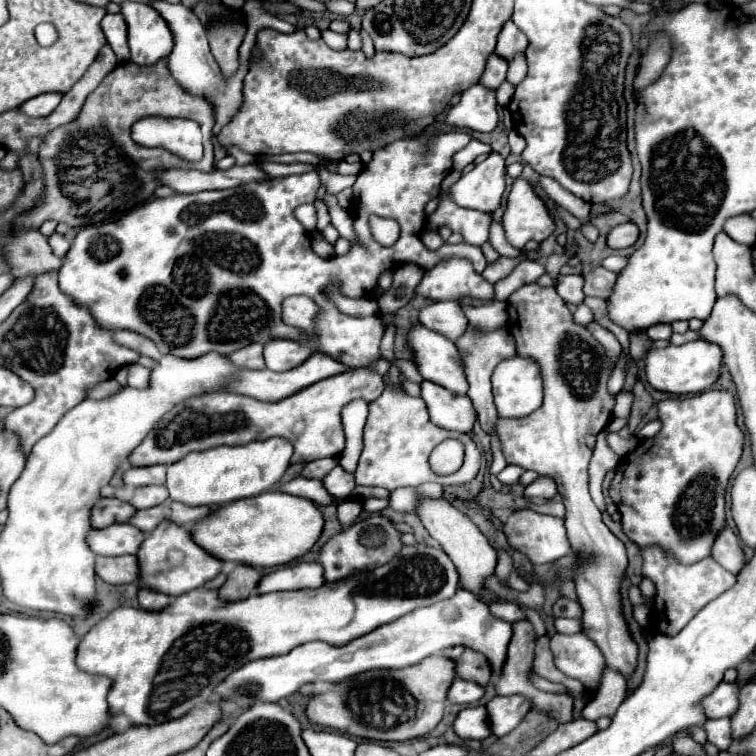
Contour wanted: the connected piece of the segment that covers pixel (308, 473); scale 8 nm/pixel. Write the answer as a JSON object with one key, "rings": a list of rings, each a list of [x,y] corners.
{"rings":[[[321,458],[321,460],[313,460],[313,462],[305,464],[305,468],[303,468],[301,476],[323,480],[323,474],[325,474],[327,470],[333,470],[333,466],[337,466],[337,460],[335,460],[335,458]]]}

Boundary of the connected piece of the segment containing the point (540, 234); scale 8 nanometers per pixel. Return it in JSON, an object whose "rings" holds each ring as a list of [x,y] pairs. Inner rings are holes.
{"rings":[[[517,178],[509,190],[503,214],[507,242],[515,248],[523,248],[529,240],[543,242],[553,228],[553,218],[549,216],[543,200],[535,194],[529,182]]]}

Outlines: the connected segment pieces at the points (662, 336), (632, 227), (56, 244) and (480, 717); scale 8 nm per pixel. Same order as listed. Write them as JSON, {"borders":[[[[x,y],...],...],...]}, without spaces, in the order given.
{"borders":[[[[655,324],[647,328],[647,336],[651,340],[667,340],[671,336],[671,326],[669,324]]],[[[623,222],[619,226],[615,226],[609,236],[607,236],[607,244],[609,248],[629,248],[635,244],[639,236],[639,228],[633,222]]],[[[53,234],[51,238],[49,238],[49,246],[53,248],[53,254],[57,254],[59,258],[63,258],[65,254],[67,254],[67,250],[69,250],[69,240],[65,238],[65,236],[61,236],[61,234]]],[[[485,706],[463,708],[453,722],[453,730],[463,740],[467,740],[467,738],[469,740],[483,740],[483,738],[487,738],[491,734],[491,730],[489,730]]]]}

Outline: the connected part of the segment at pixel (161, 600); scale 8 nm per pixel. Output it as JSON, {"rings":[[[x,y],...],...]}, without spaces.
{"rings":[[[145,588],[139,590],[139,606],[143,610],[165,610],[165,606],[169,606],[169,602],[171,602],[171,596],[167,596],[167,594],[159,594],[159,592],[145,590]]]}

